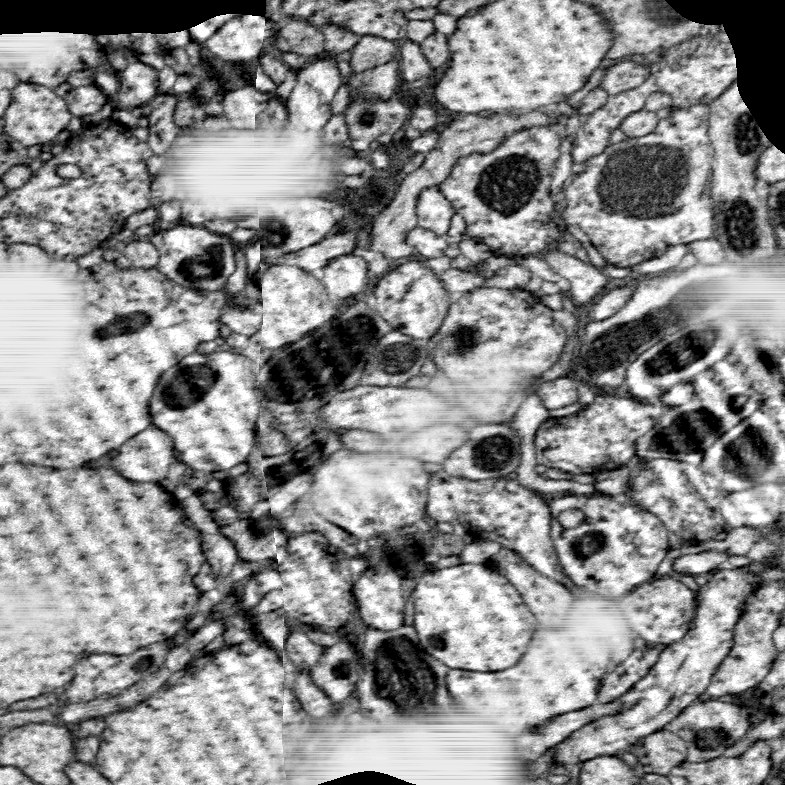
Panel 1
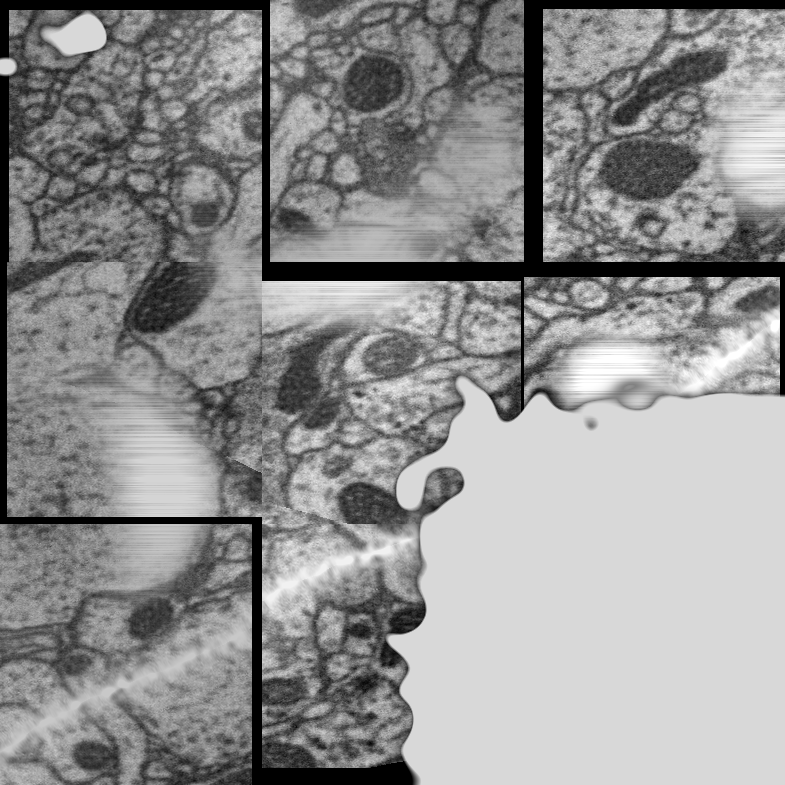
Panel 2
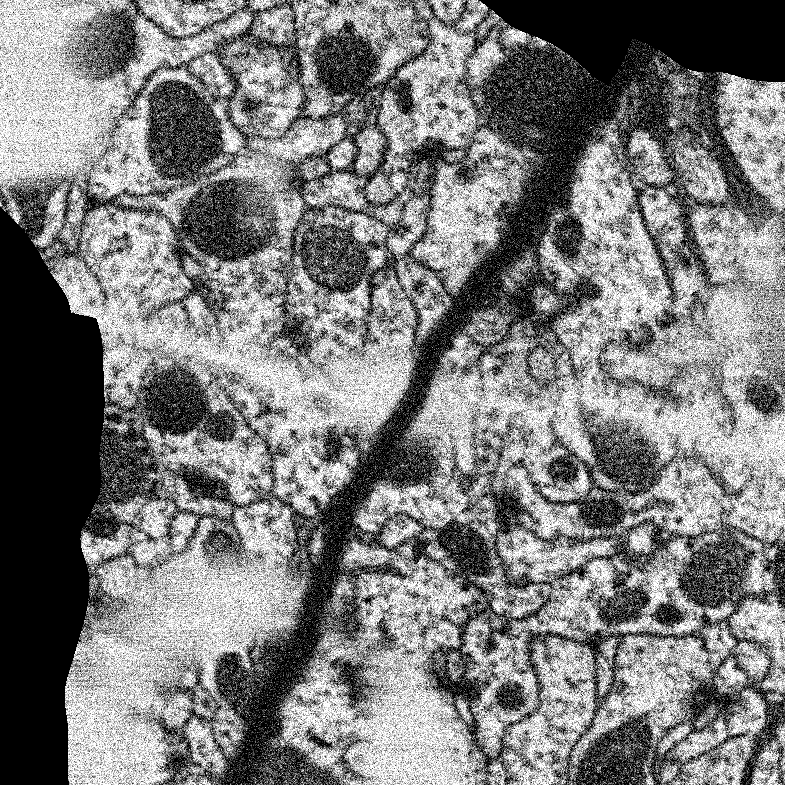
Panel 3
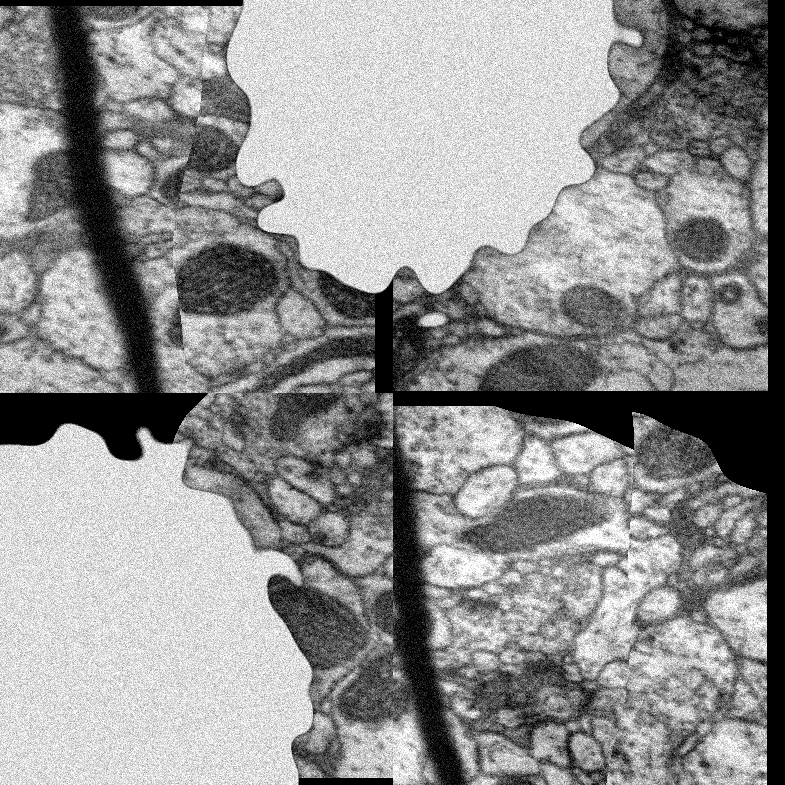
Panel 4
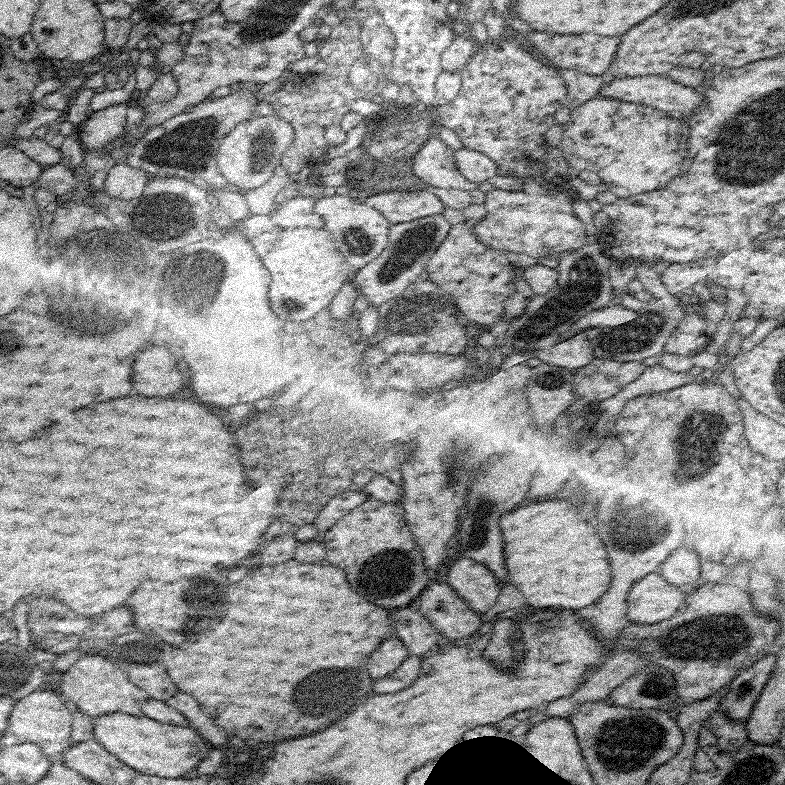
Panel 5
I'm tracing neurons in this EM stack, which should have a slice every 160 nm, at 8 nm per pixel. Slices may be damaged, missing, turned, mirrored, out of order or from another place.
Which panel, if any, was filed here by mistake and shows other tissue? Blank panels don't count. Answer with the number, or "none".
3

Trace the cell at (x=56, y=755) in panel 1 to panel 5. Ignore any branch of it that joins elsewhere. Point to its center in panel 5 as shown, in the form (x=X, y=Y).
(x=97, y=686)

